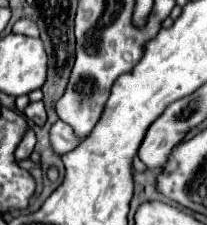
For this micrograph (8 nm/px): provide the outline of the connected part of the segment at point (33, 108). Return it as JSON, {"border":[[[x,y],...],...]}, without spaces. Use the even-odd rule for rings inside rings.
{"border":[[[42,101],[30,102],[23,114],[38,126],[43,126],[47,119],[47,112]]]}

